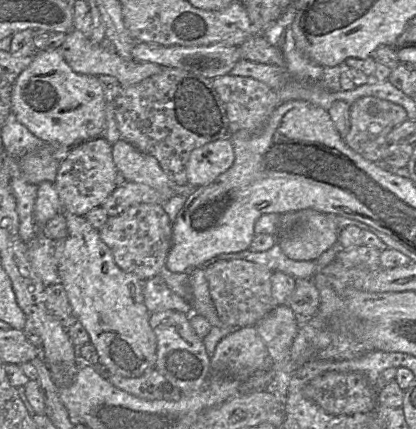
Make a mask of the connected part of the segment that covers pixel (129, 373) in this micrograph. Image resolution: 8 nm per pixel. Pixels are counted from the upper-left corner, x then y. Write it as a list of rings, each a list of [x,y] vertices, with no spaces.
[[[64,213],[67,237],[55,241],[55,260],[73,312],[95,347],[99,364],[111,374],[137,378],[155,370],[157,339],[149,324],[151,313],[143,297],[143,282],[135,274],[121,270],[109,247],[85,217]]]

